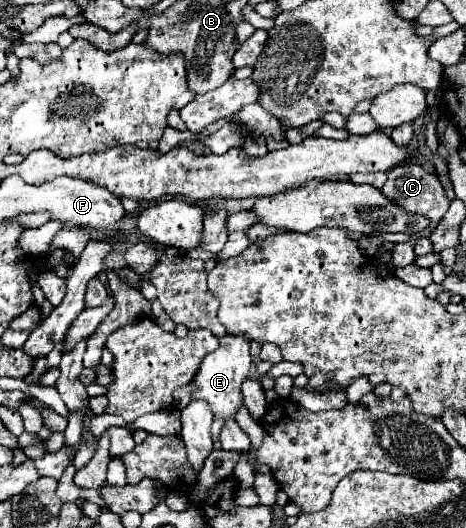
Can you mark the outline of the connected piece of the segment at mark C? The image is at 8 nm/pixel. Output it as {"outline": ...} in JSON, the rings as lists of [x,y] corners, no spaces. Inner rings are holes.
{"outline":[[[419,164],[393,168],[381,192],[401,208],[421,214],[433,224],[439,224],[441,216],[445,216],[449,208],[449,200],[439,178]]]}

